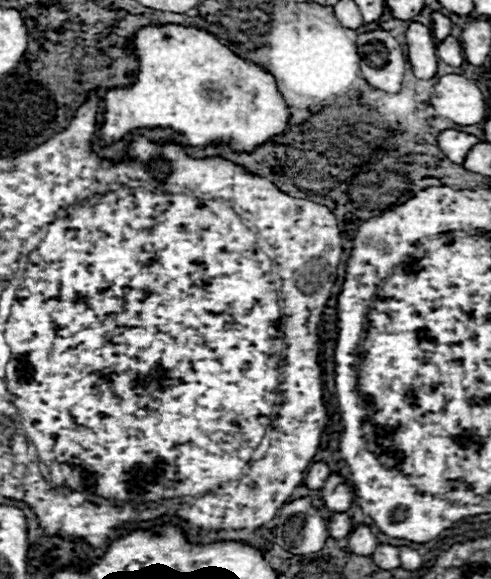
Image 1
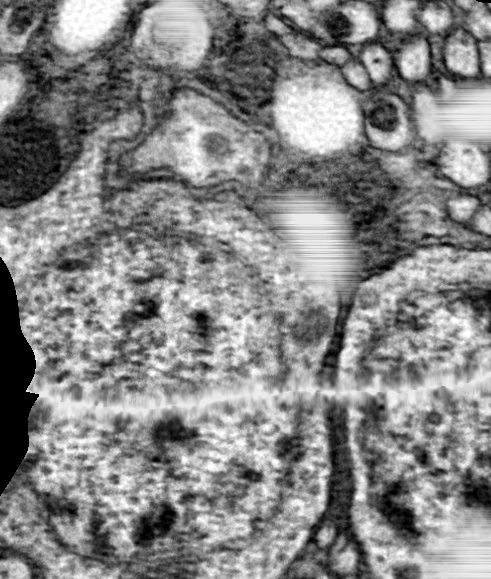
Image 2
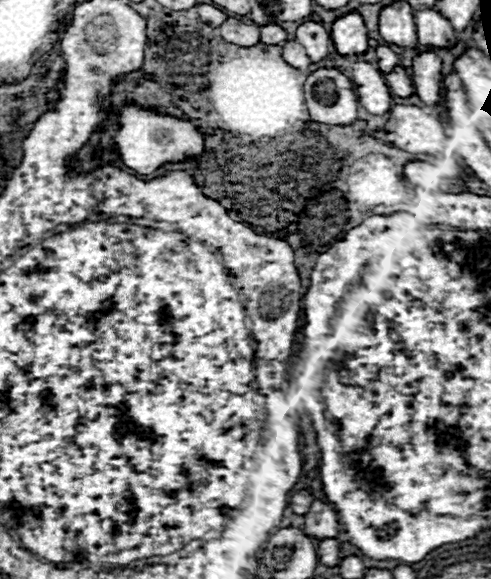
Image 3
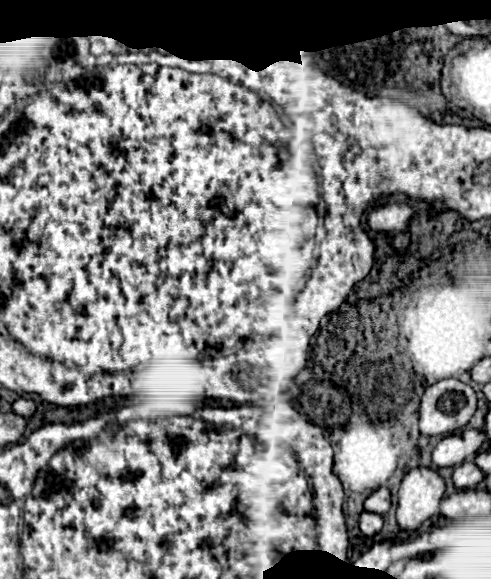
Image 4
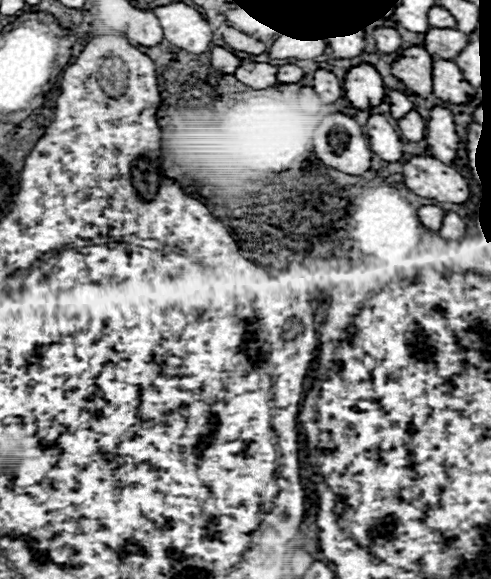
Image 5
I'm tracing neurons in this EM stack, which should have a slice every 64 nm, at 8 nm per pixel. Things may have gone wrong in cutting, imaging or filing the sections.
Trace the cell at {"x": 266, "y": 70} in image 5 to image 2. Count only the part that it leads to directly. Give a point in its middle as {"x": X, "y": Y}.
{"x": 301, "y": 48}

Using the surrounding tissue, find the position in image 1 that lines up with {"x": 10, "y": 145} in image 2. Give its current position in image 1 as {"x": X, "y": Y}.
{"x": 7, "y": 97}

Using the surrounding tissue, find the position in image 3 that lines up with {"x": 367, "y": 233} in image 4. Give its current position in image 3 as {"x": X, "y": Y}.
{"x": 155, "y": 170}

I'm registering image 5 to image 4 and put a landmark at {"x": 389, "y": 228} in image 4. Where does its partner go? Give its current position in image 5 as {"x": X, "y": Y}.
{"x": 156, "y": 180}

